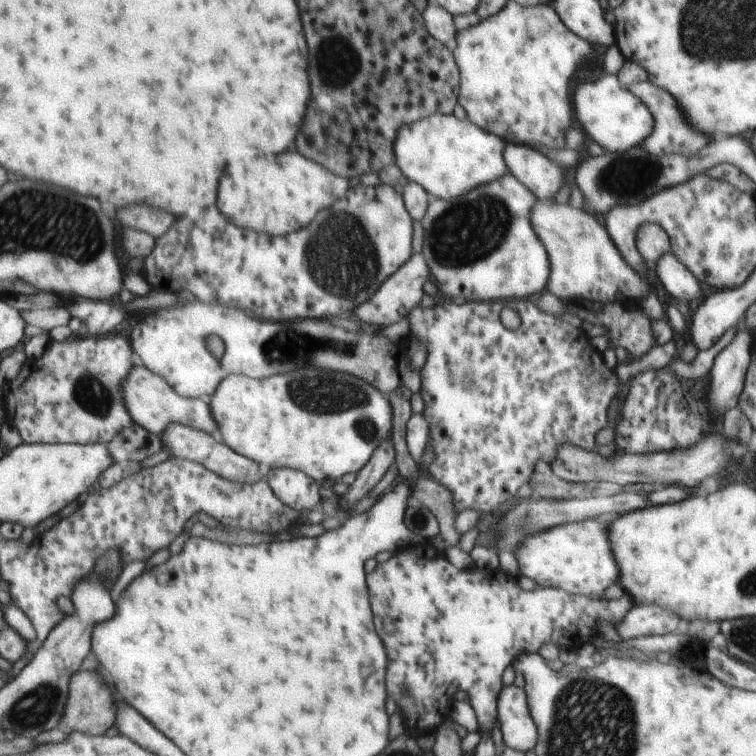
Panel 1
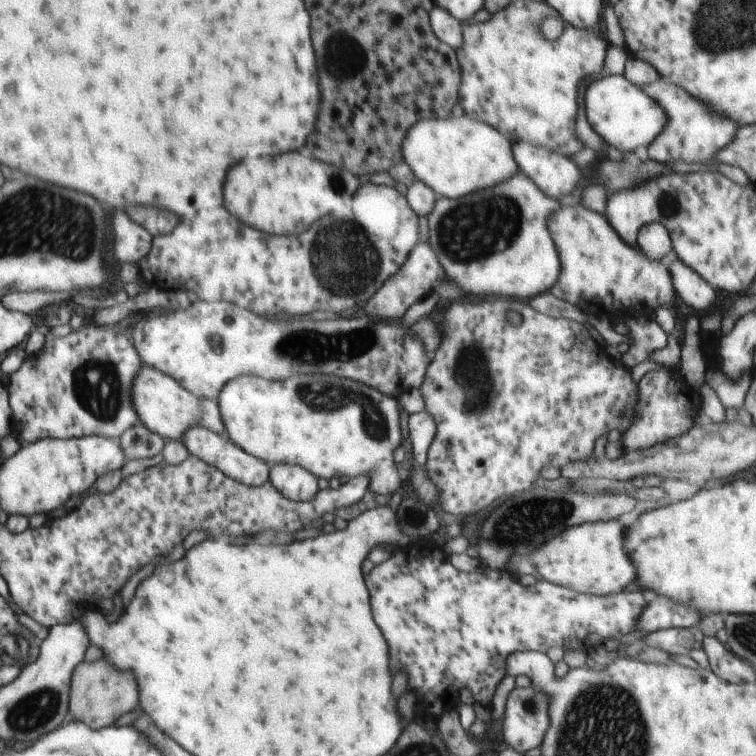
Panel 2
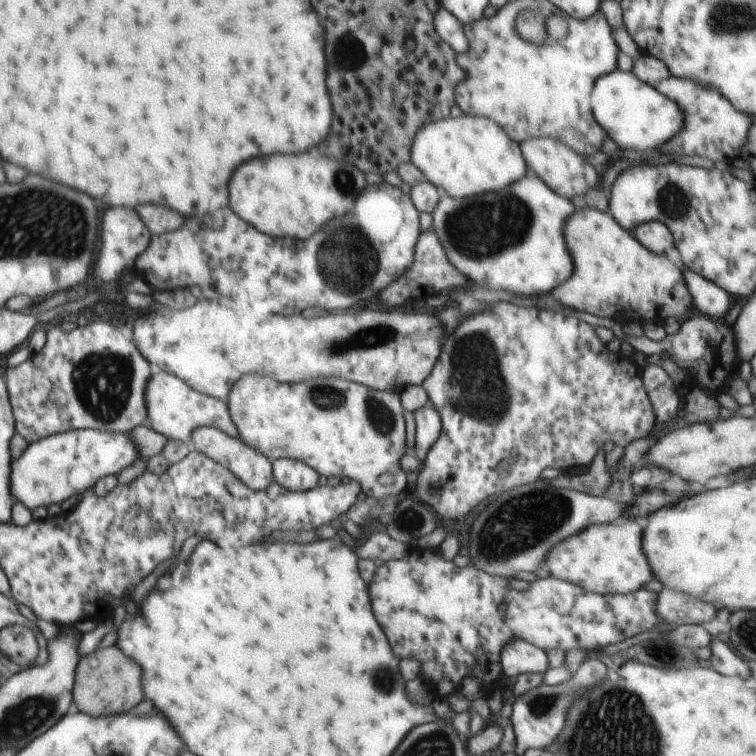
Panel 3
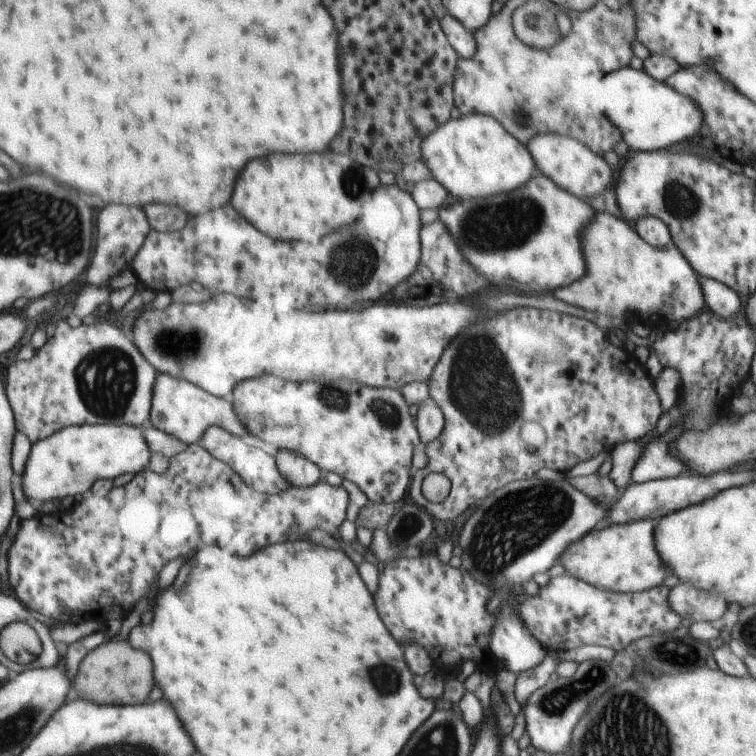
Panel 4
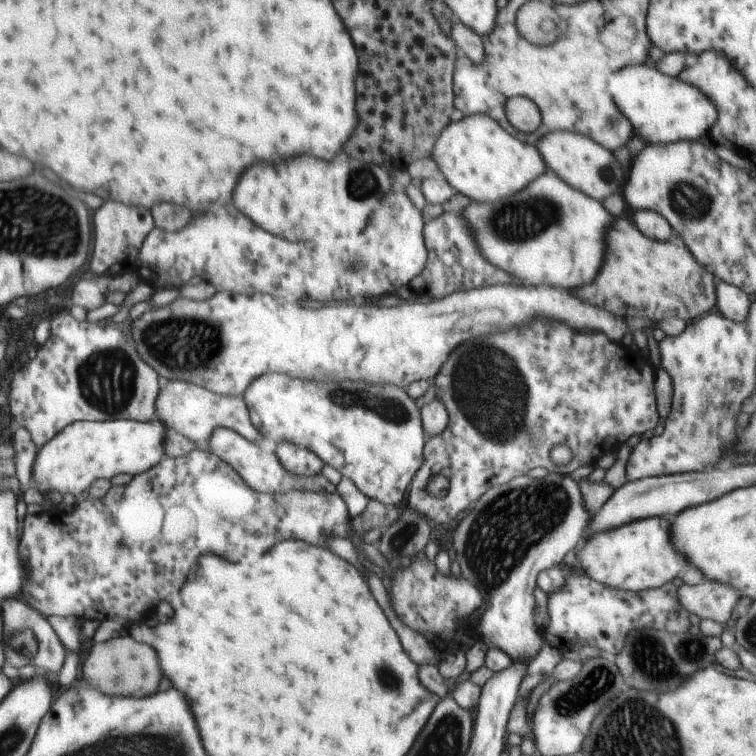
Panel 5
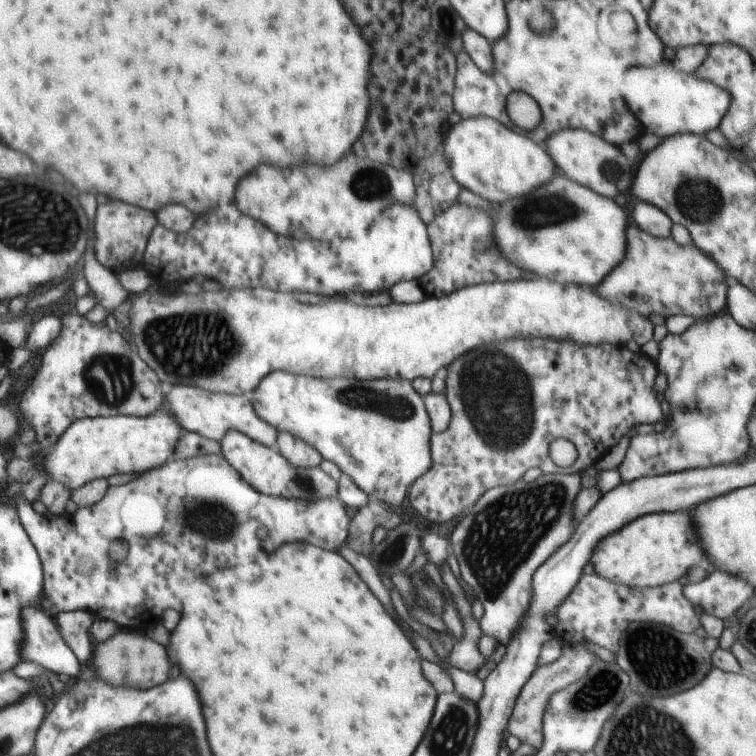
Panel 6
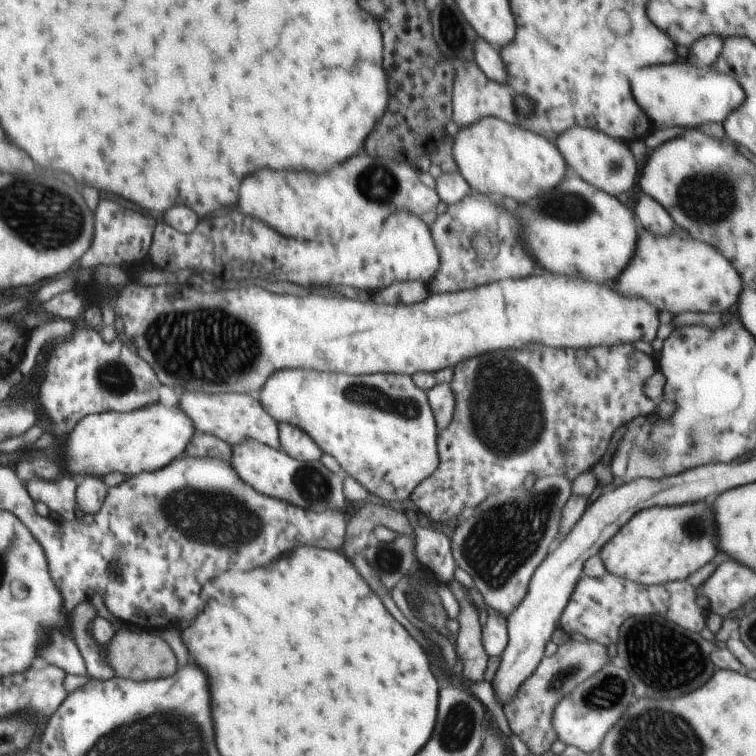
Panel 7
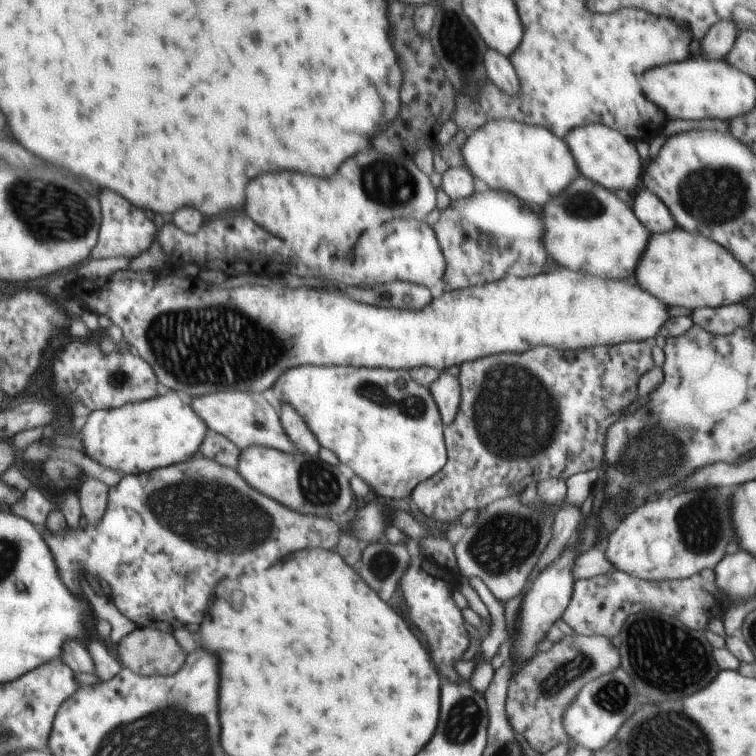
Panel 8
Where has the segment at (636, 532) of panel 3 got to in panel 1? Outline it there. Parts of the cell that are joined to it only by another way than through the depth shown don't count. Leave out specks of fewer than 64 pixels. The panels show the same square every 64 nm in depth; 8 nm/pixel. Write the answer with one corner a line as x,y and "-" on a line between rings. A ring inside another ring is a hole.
604,518
550,525
544,532
526,536
513,552
519,572
512,580
521,576
530,578
538,588
557,588
568,594
601,597
608,586
620,580
620,568
612,554

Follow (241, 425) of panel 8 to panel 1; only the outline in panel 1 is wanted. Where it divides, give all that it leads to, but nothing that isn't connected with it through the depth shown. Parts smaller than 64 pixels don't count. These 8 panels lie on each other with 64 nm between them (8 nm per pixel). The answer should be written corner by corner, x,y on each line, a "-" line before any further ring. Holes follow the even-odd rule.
136,357
131,372
123,380
123,401
128,414
131,414
133,424
138,424
140,428
156,436
164,434
164,430
170,425
184,425
194,430
203,430
206,434
218,438
216,420
212,418
208,402
176,394
176,390
164,378
150,372

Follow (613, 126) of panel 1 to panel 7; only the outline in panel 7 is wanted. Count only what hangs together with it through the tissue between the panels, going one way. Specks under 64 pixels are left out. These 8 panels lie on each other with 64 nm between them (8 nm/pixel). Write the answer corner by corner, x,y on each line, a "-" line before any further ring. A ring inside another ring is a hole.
674,62
668,66
648,66
630,76
632,94
636,102
656,124
656,129
676,126
700,126
706,122
724,122
740,106
744,94
740,82
724,72
716,72
708,66
694,68
686,62

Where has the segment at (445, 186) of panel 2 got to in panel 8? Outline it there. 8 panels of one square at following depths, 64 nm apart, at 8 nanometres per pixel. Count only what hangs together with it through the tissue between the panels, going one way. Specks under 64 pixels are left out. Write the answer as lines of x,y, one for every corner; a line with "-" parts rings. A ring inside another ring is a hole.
492,119
484,125
466,135
466,141
460,148
464,166
472,172
472,178
488,186
490,190
506,190
524,202
542,206
548,204
556,194
562,194
572,180
580,176
578,166
568,150
568,143
563,138
558,138
552,131
544,126
530,126
513,120

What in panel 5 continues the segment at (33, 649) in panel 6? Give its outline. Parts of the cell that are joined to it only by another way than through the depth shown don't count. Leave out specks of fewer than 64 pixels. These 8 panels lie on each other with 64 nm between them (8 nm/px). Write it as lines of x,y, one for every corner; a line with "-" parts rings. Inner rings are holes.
6,600
2,605
4,628
10,632
20,628
20,630
30,630
34,632
34,640
38,644
38,654
34,656
23,656
18,653
9,642
5,642
6,660
12,667
22,668
25,666
38,666
38,668
48,668
50,673
58,674
66,662
66,648
60,644
54,628
48,624
44,616
40,616
34,608
24,604
22,600

